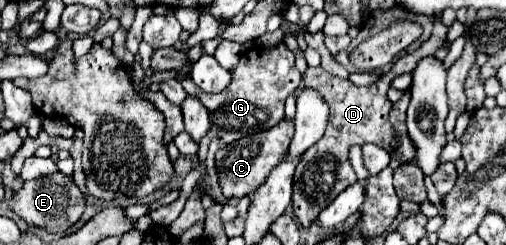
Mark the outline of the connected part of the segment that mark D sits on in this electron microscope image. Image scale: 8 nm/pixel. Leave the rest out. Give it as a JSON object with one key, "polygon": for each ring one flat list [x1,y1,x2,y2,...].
{"polygon":[[435,16,435,26,433,26,433,36,415,52,409,52,405,56,401,56,395,66,391,68,391,72,383,74,379,78,377,84,373,86,355,86,349,80,341,80,335,78,333,74,325,72,321,66,319,68,307,68,307,72,303,74,303,86,313,88,317,92,323,94,325,102,331,106,331,114,329,114,329,126,323,134,323,138,313,144,303,156,301,162,295,170,295,182,293,182,293,214,297,216,297,220,301,222,303,228,309,228,317,216,321,214,321,210,325,210,325,206,329,206,339,192,343,192,349,184,353,184,357,180,347,152,353,144,365,144,365,142,373,142,381,148,389,148,391,140,393,140,393,126,389,122,389,110,391,110,391,102,387,100,387,90,391,86,391,80,399,74,411,72,417,62,425,56,433,56,437,48,441,48,445,44,445,36,447,36,447,26,441,22,441,16]]}

